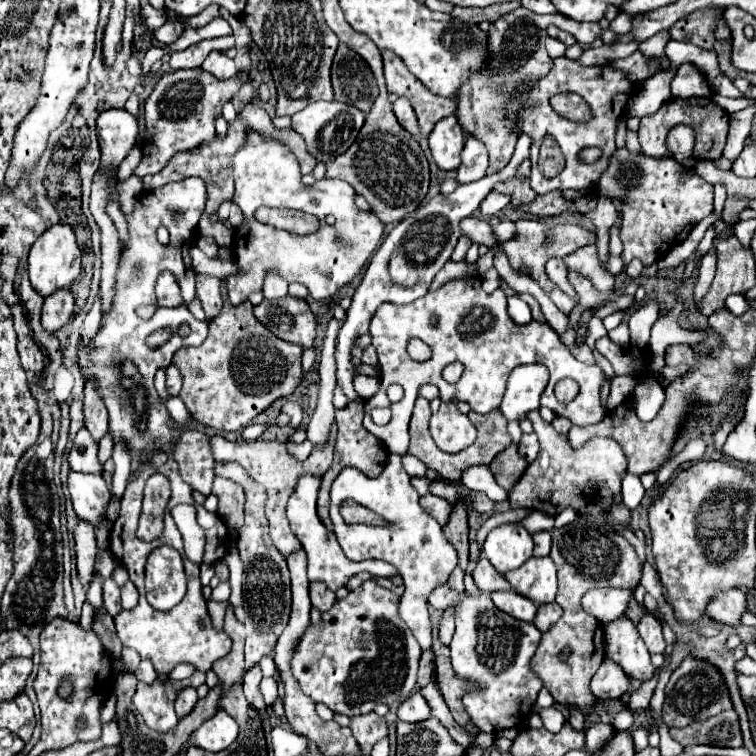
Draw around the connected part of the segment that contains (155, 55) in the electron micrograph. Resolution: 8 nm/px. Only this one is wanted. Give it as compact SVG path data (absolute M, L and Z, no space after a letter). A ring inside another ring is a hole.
M150 48L150 50L146 52L146 56L144 56L144 60L142 60L142 74L148 74L148 72L150 72L150 66L164 56L162 52L164 52L162 48Z

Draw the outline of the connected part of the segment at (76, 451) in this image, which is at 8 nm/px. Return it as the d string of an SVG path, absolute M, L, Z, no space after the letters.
M86 428L76 434L68 462L74 472L102 474L102 464L98 460L98 444Z

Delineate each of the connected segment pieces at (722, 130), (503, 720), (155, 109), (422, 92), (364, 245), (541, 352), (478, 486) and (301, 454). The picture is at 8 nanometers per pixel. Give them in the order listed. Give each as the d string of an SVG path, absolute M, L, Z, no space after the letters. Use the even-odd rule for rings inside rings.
M672 98L672 100L664 102L656 114L644 116L640 120L638 138L640 138L642 150L646 156L652 156L652 158L670 156L670 152L666 150L666 138L668 138L668 132L674 128L674 124L686 124L696 132L694 158L716 160L722 156L722 150L726 144L726 134L728 134L728 114L718 104L714 104L710 100L702 100L702 98Z
M442 584L430 594L428 602L438 610L456 606L456 632L450 642L450 658L458 678L474 682L486 690L466 692L462 698L468 716L480 728L480 732L496 734L526 720L534 712L532 706L542 688L542 680L530 670L530 658L534 656L542 636L540 630L530 622L514 620L512 616L502 614L492 604L490 594L456 594L446 584Z
M202 68L172 70L162 74L146 104L146 128L148 136L142 146L142 162L136 166L134 174L144 178L146 174L160 172L166 162L178 152L196 150L198 146L214 140L216 118L222 116L222 108L232 96L250 80L248 74L236 74L230 80L218 80Z
M382 50L382 58L388 92L406 96L412 102L412 108L420 122L422 136L428 136L438 120L456 112L456 100L434 96L418 78L410 74L402 58L398 58L394 52Z
M250 132L248 142L236 152L234 202L244 212L244 222L238 232L234 232L234 252L240 272L230 274L224 280L232 306L242 304L248 294L262 290L268 272L274 272L288 282L304 284L314 300L332 298L358 274L372 252L380 246L384 224L372 212L362 212L354 206L352 186L342 180L330 178L322 178L316 184L306 186L300 182L300 178L300 172L294 172L294 154L274 140L264 140L258 132ZM260 206L292 208L314 214L320 218L320 228L316 234L310 236L298 236L286 230L278 230L254 220L254 212ZM328 214L336 216L334 224L326 224ZM336 238L342 238L342 246L334 242Z
M458 278L442 284L438 290L428 292L426 296L410 302L410 304L382 304L372 322L370 322L370 334L372 334L372 346L378 352L378 360L382 366L382 386L380 392L372 398L366 400L366 410L368 408L388 408L388 396L386 388L390 384L400 384L404 386L404 398L400 402L392 404L392 420L386 426L378 426L372 420L372 412L366 412L364 416L364 428L380 438L384 446L392 454L406 454L408 450L408 422L412 416L412 408L418 396L418 388L422 384L436 384L440 388L440 400L442 406L436 414L432 414L430 420L430 434L434 442L440 446L444 452L460 452L470 442L476 440L476 430L472 422L458 410L458 402L468 402L472 410L478 414L488 414L496 408L500 408L506 380L510 372L518 364L544 364L550 372L550 380L546 386L546 394L540 398L540 406L548 406L554 410L554 414L568 418L576 426L588 426L606 416L606 406L600 402L600 388L606 380L606 374L602 372L600 366L586 366L578 362L568 348L560 342L558 334L550 330L548 324L542 322L530 322L526 326L518 326L508 318L506 312L506 294L498 288L492 294L486 294L482 290L480 278ZM408 338L422 338L428 346L432 346L432 358L424 362L416 362L408 356L406 352L406 342ZM508 338L516 338L518 342L509 342ZM450 362L462 362L464 364L464 374L458 380L458 384L448 384L442 378L442 368ZM560 378L572 378L578 382L580 392L578 396L562 404L554 396L554 384Z
M470 466L468 470L462 472L460 480L466 488L484 492L494 502L500 502L500 500L508 498L508 492L496 484L496 478L494 478L490 466Z
M305 440L299 445L294 445L291 442L287 442L287 448L291 456L294 456L300 461L304 461L312 452L313 446L309 440Z

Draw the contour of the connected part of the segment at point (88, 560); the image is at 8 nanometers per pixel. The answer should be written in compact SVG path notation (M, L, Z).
M80 520L74 530L76 540L76 564L78 564L78 578L84 586L92 580L94 574L94 562L98 556L98 544L96 544L96 530L88 522Z

